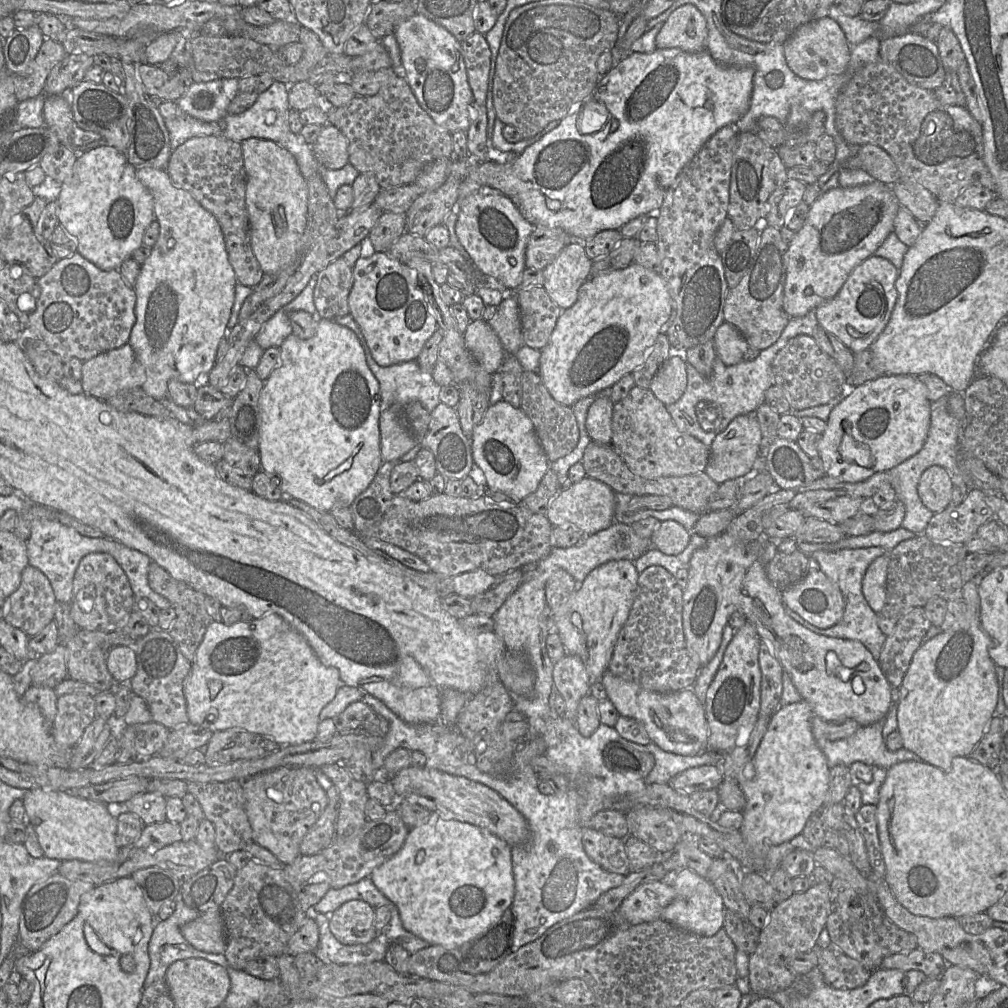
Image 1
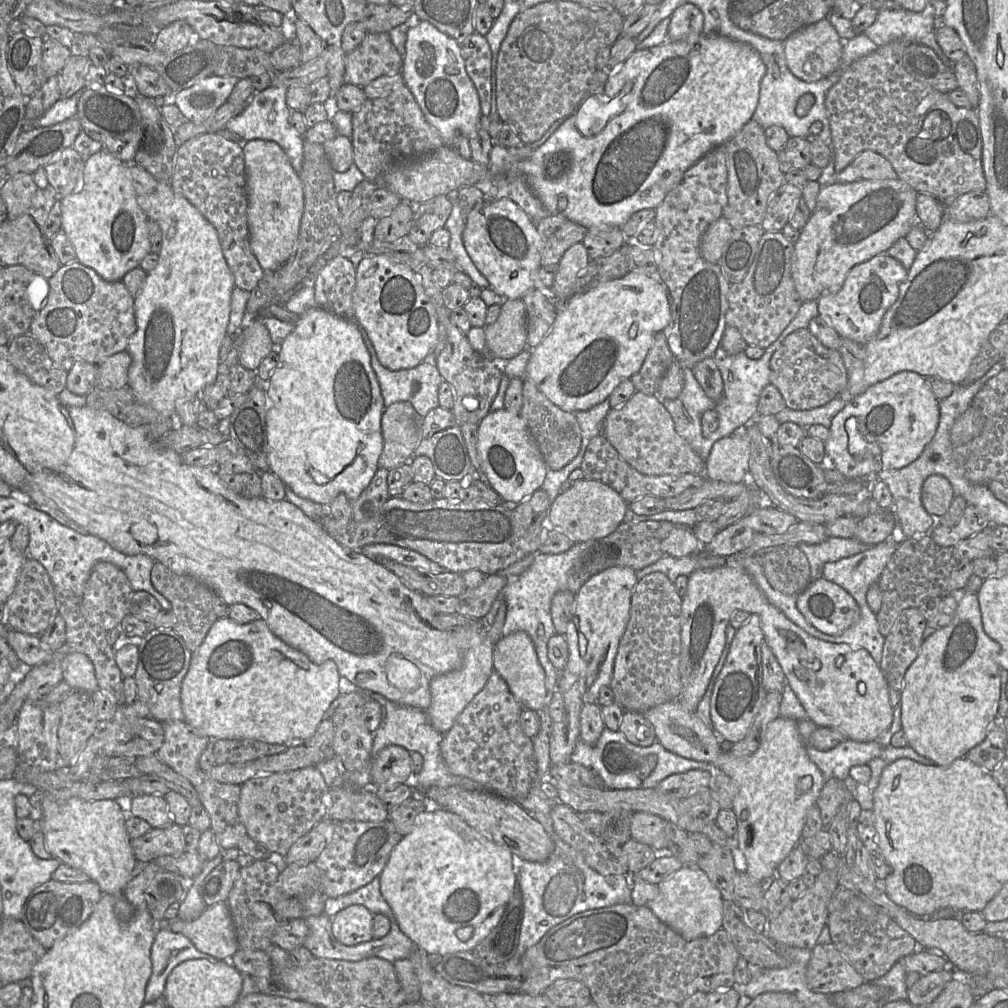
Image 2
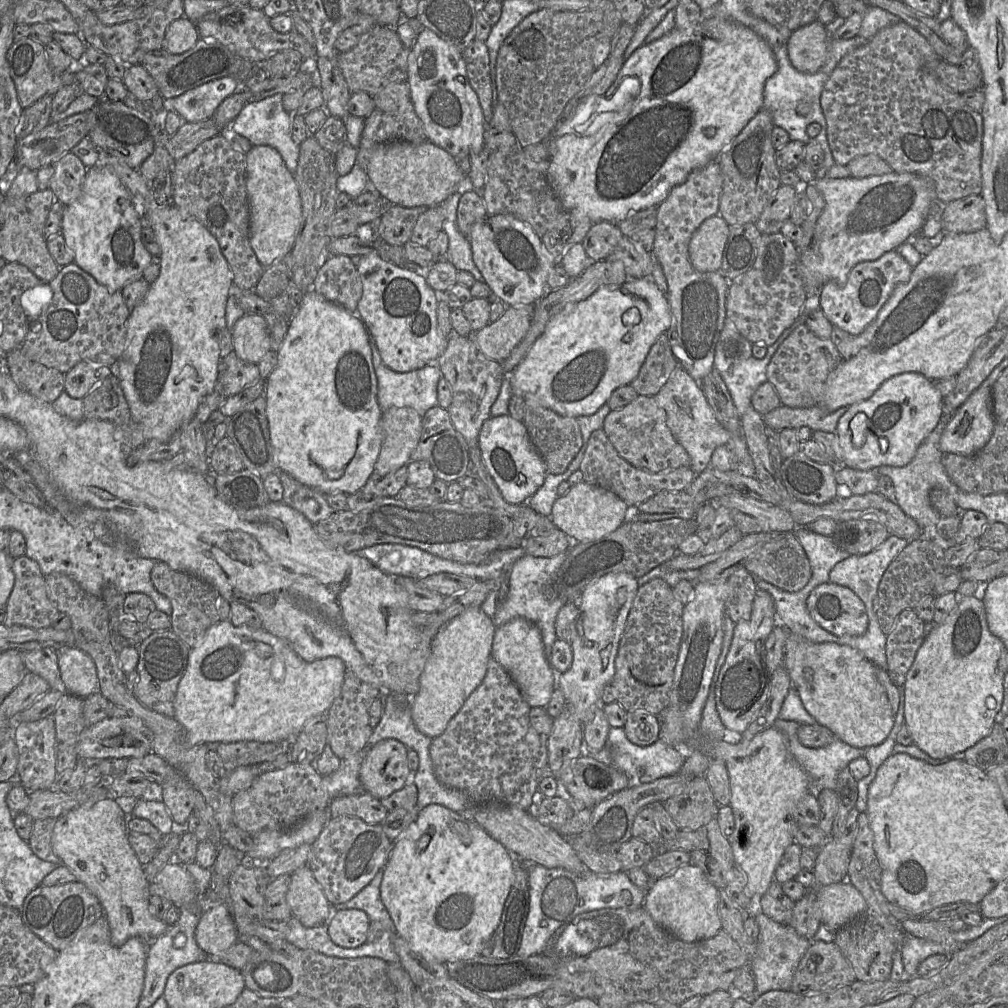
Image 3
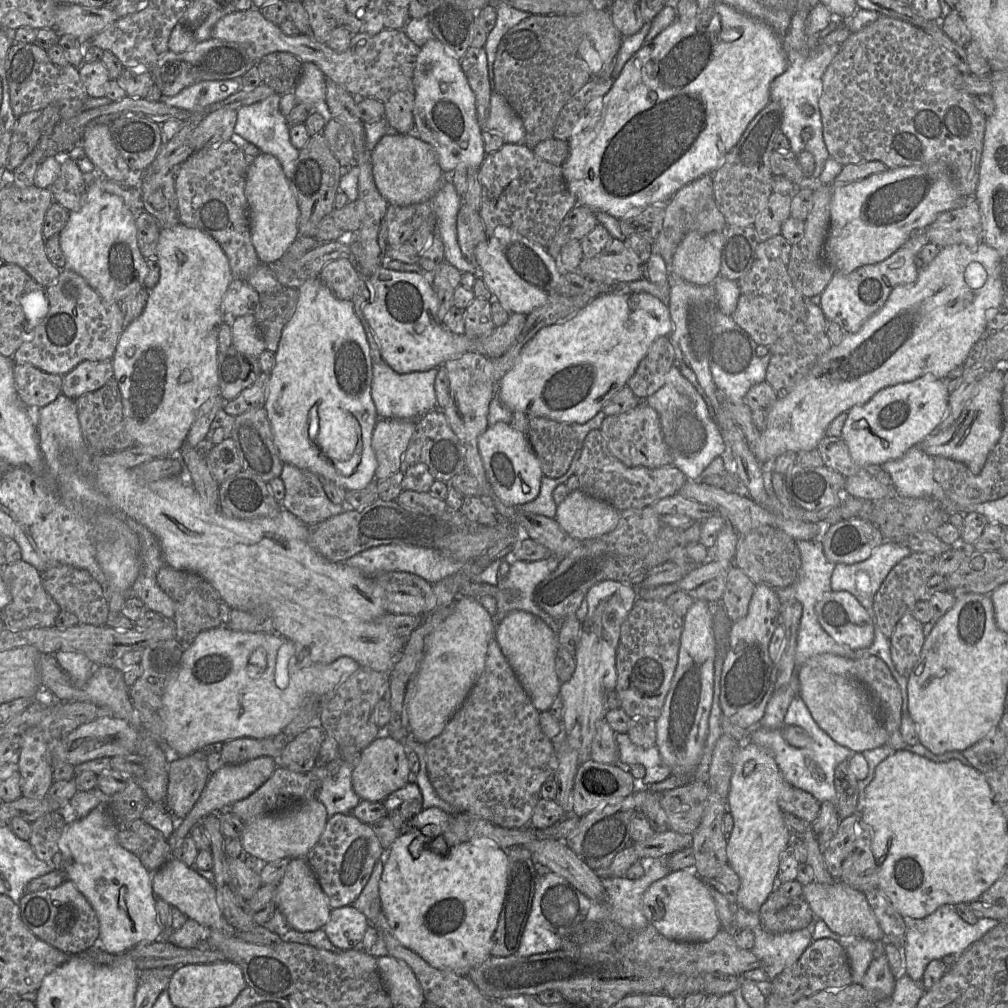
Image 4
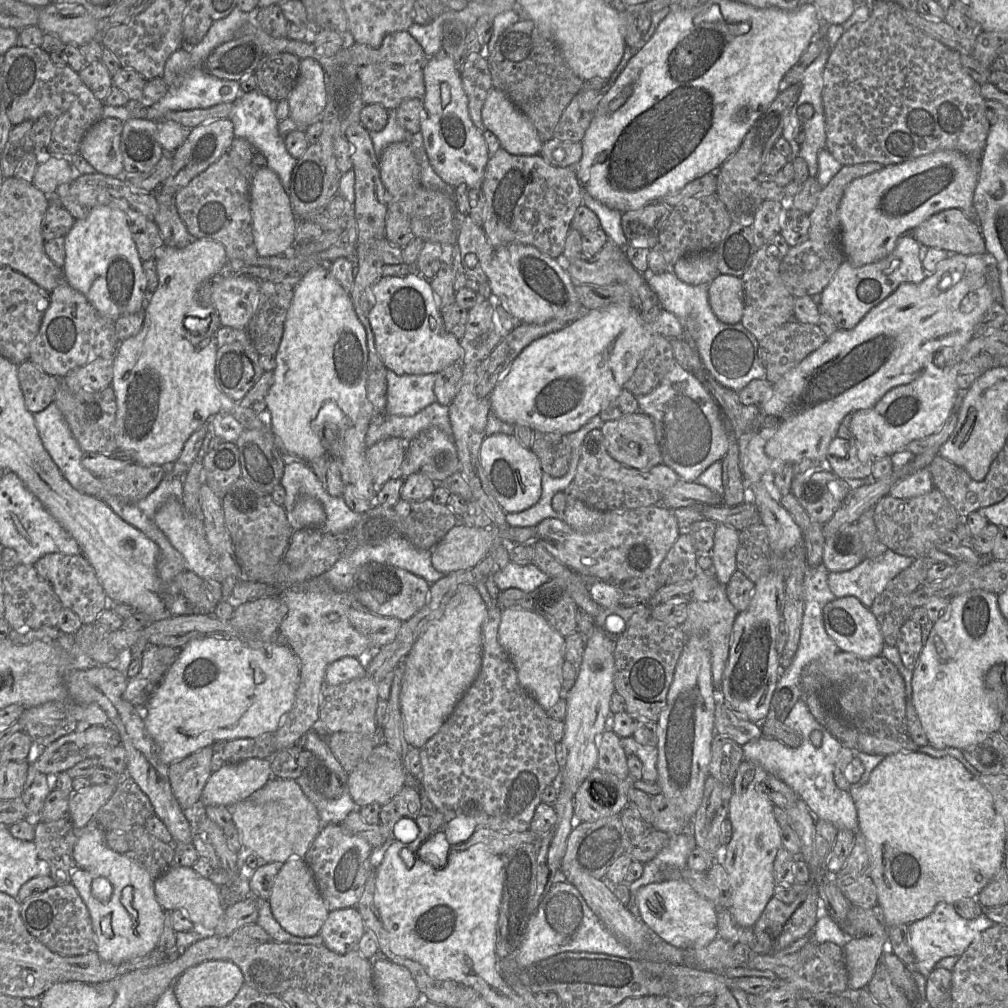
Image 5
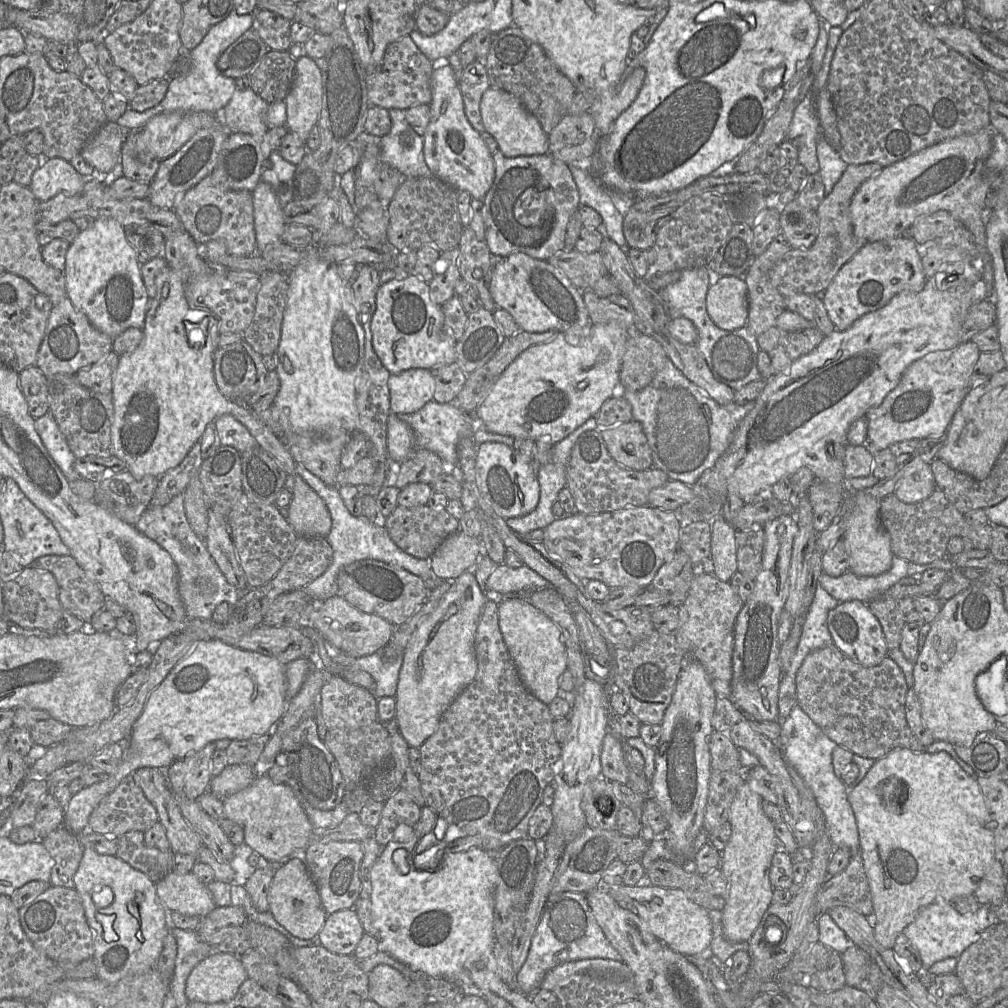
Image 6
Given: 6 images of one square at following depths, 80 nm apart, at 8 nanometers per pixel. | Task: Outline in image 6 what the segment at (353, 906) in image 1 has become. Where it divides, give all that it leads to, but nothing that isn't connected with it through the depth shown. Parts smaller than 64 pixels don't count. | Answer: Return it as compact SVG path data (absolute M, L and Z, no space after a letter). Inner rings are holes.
M344 909L327 915L318 934L318 941L334 954L354 955L364 933L355 909Z

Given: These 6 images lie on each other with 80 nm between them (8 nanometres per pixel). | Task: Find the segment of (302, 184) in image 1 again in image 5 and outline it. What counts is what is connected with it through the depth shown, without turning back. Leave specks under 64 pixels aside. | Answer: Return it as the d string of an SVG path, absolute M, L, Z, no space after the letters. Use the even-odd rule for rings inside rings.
M267 166L258 168L249 184L249 200L252 232L258 256L283 255L295 244L297 218L293 212L289 193L283 188L279 177Z

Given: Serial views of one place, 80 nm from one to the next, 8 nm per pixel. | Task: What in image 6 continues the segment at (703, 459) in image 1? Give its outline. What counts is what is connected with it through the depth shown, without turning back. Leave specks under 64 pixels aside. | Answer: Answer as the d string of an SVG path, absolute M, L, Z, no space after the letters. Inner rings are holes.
M632 419L603 428L601 435L610 456L620 465L637 471L652 467L652 452L638 421Z

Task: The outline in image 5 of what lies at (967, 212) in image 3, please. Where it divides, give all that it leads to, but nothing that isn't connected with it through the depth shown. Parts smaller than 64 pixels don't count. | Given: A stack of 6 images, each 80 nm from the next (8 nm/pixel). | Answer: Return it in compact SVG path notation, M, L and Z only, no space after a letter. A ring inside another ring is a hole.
M958 208L930 216L911 233L921 245L927 247L964 255L987 252L978 221Z

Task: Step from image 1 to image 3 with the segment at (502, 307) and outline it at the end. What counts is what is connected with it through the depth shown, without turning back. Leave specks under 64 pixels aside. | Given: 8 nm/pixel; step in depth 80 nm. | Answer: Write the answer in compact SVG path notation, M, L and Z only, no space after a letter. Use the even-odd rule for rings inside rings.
M534 305L507 306L503 315L469 337L487 357L501 363L524 338L529 327Z

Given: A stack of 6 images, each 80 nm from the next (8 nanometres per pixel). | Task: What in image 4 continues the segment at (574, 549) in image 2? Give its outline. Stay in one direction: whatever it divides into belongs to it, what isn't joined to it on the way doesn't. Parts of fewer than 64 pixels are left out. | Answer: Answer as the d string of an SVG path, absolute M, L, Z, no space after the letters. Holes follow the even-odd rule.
M551 555L538 561L514 560L505 579L501 579L499 589L518 590L520 596L512 602L498 600L495 622L501 622L511 611L522 610L541 618L558 636L560 622L543 611L534 600L536 587L556 570L560 558Z

